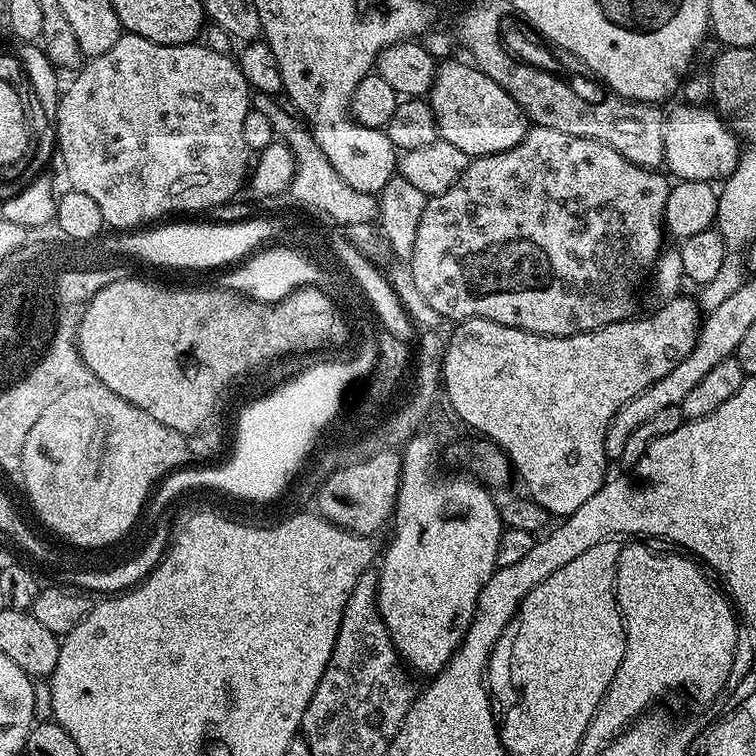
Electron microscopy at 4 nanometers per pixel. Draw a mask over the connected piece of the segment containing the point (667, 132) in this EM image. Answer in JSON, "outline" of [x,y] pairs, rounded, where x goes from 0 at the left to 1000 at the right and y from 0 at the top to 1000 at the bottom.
{"outline":[[[899,138],[889,149],[882,149],[878,161],[878,217],[890,234],[894,231],[896,239],[956,241],[976,220],[980,200],[980,187],[963,169],[946,142],[930,143],[926,138]]]}

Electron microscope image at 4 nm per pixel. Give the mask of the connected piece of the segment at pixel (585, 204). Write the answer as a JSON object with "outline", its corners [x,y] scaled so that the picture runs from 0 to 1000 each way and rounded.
{"outline":[[[700,168],[692,188],[685,193],[664,198],[659,204],[620,210],[619,220],[606,235],[606,241],[601,241],[595,251],[565,266],[553,295],[552,315],[548,317],[542,345],[548,376],[579,415],[599,426],[624,423],[631,418],[639,423],[652,423],[664,431],[689,434],[713,444],[758,444],[812,426],[835,423],[843,417],[847,380],[856,370],[858,374],[868,347],[880,327],[878,279],[885,247],[885,234],[877,226],[844,220],[833,214],[833,209],[823,209],[817,198],[786,183],[765,183],[759,177],[743,177],[743,172]]]}

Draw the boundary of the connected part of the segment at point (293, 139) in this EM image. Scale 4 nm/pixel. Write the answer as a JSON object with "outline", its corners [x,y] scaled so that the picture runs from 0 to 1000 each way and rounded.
{"outline":[[[354,130],[348,135],[351,138],[341,138],[339,146],[356,157],[357,167],[362,167],[366,181],[382,194],[389,206],[389,230],[382,253],[390,265],[410,278],[418,278],[434,286],[452,296],[455,302],[474,296],[493,298],[501,290],[501,263],[493,255],[468,251],[447,230],[398,155],[386,149],[380,142],[373,143],[366,136],[366,131]]]}

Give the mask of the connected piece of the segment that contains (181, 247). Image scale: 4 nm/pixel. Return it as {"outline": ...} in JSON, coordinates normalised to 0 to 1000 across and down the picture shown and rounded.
{"outline":[[[344,286],[304,296],[275,296],[272,294],[214,294],[202,299],[163,308],[156,317],[161,327],[156,333],[177,339],[204,352],[217,354],[288,354],[323,344],[351,323],[364,319],[373,307],[373,294],[362,286]]]}

